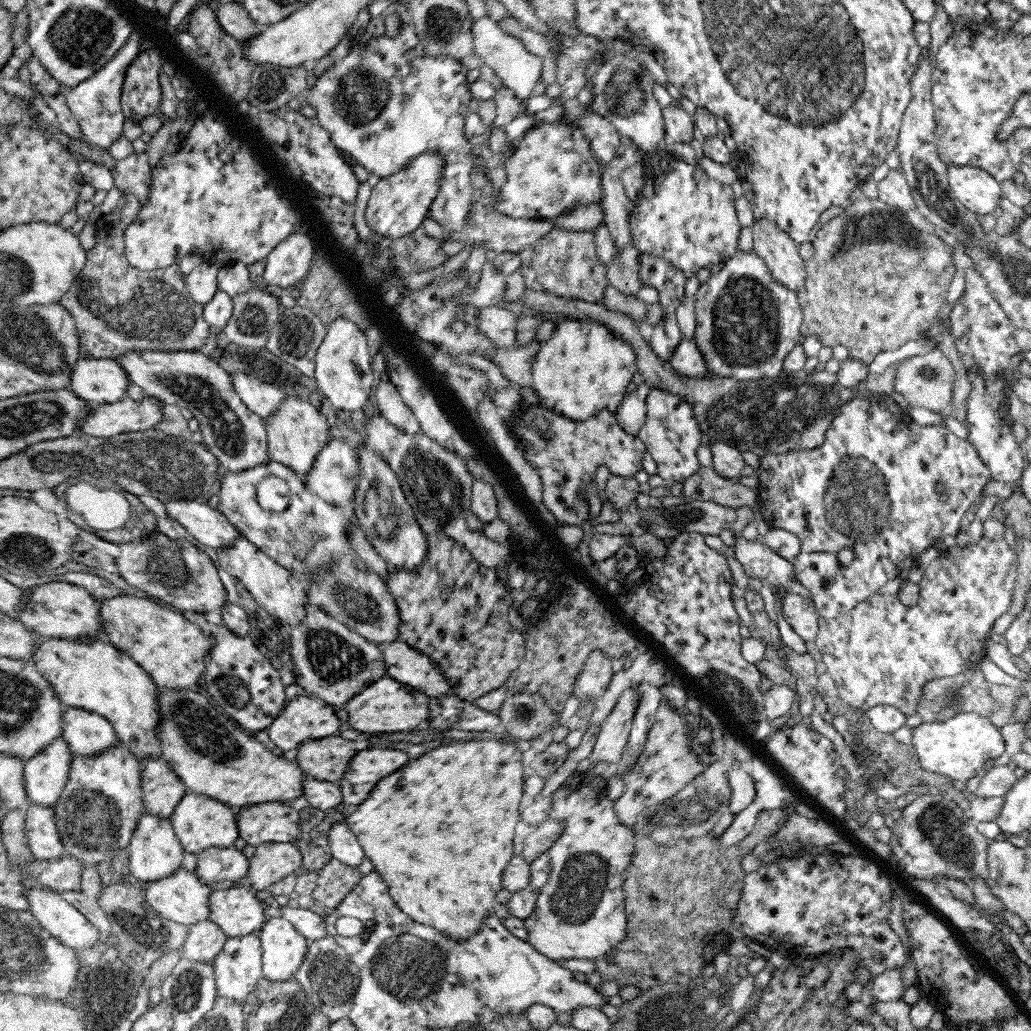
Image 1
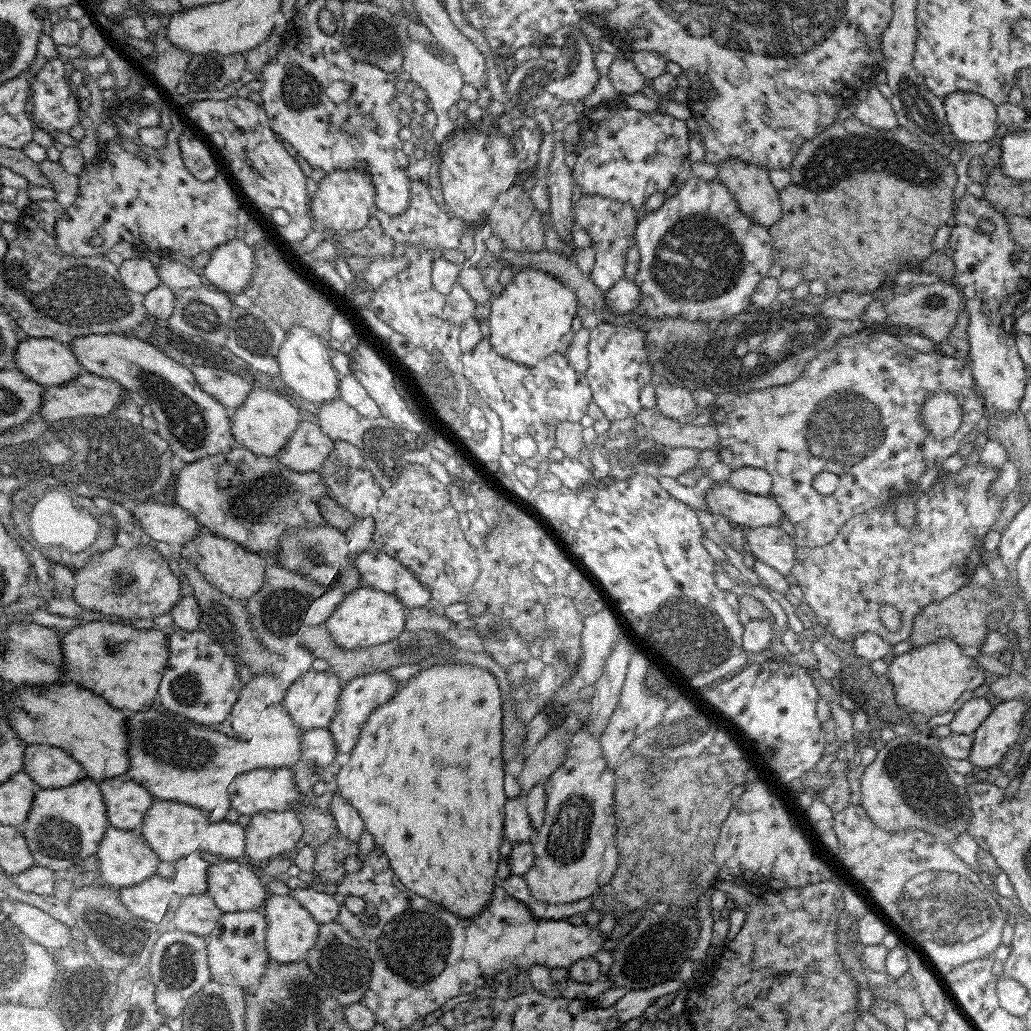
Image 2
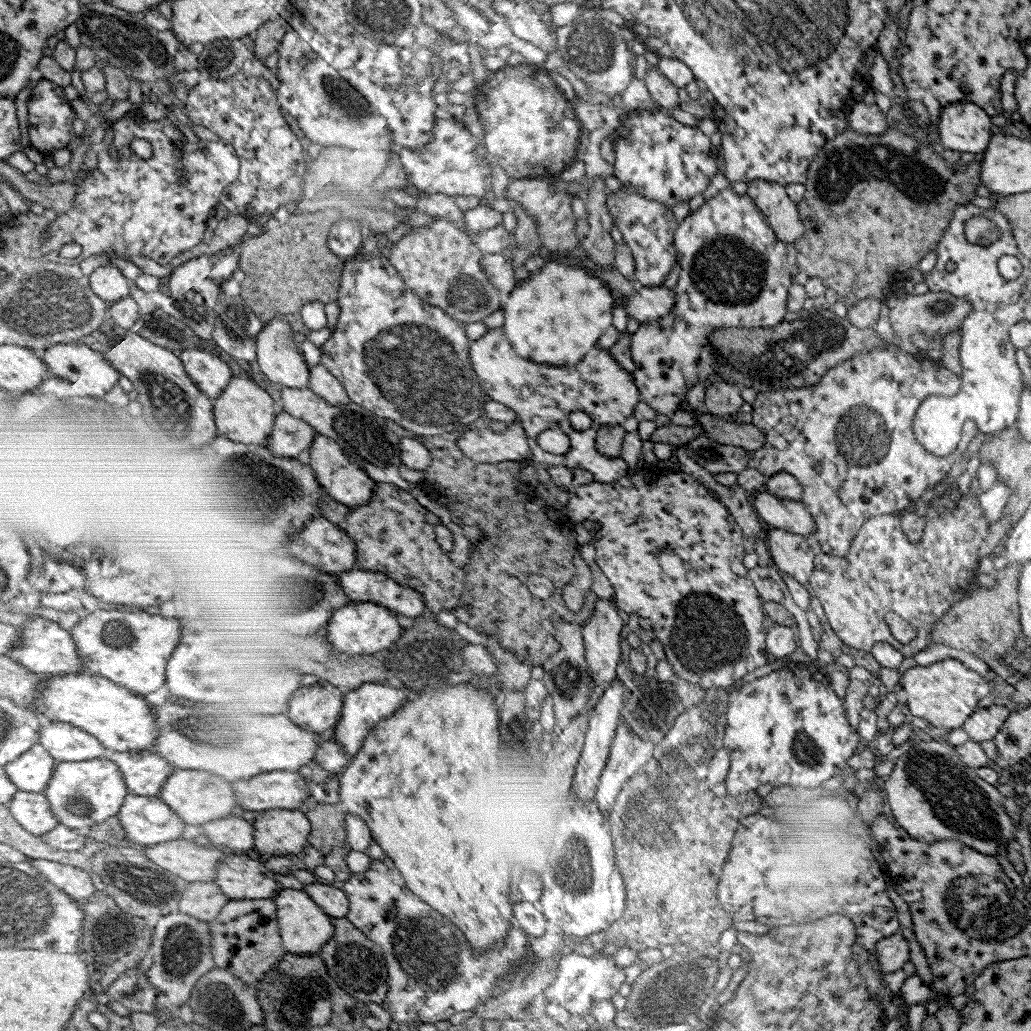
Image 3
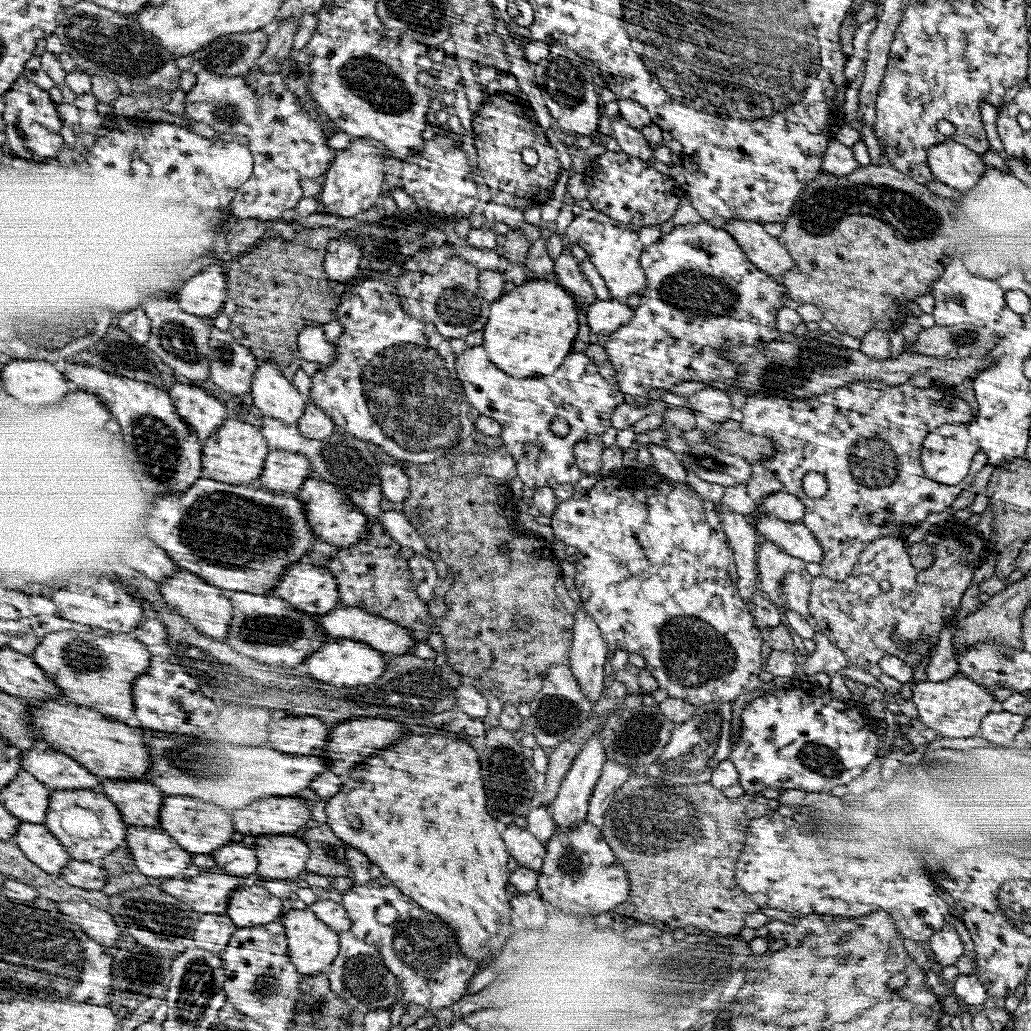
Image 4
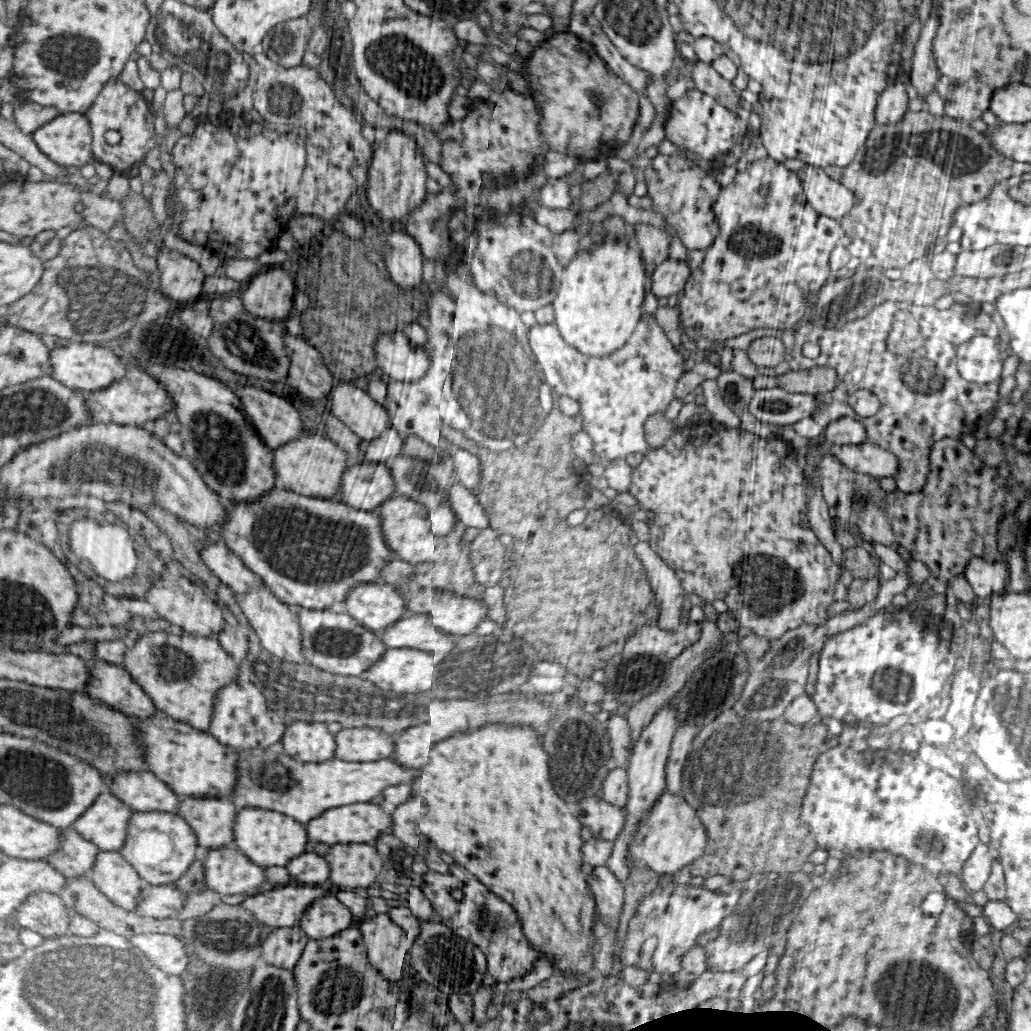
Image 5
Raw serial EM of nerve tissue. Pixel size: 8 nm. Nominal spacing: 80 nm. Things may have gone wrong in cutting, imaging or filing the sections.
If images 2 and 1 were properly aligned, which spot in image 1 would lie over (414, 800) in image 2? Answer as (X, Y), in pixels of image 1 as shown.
(420, 847)

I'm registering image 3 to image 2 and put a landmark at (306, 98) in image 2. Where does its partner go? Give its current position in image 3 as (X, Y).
(313, 67)

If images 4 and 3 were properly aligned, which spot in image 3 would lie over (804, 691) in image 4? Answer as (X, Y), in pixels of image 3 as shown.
(804, 674)

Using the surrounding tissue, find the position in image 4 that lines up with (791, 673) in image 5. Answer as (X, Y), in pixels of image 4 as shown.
(716, 737)

